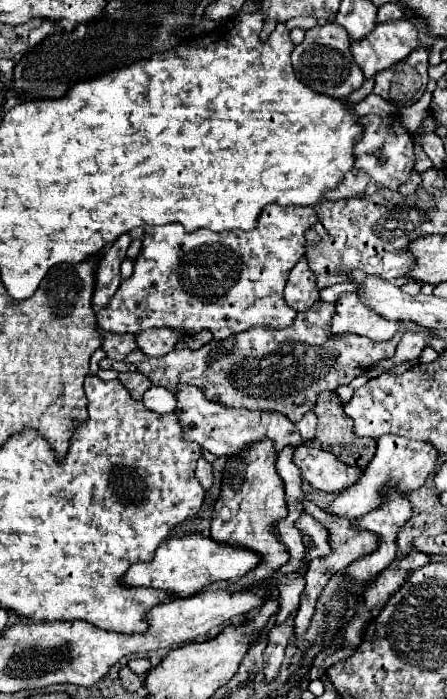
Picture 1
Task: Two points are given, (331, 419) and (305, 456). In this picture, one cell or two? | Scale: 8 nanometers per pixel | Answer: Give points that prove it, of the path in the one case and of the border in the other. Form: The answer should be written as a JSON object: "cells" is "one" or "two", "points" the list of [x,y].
{"cells":"two","points":[[317,447],[324,449],[325,451],[330,451],[337,459],[340,459],[343,463],[349,464],[350,466],[360,467],[362,470]]}

